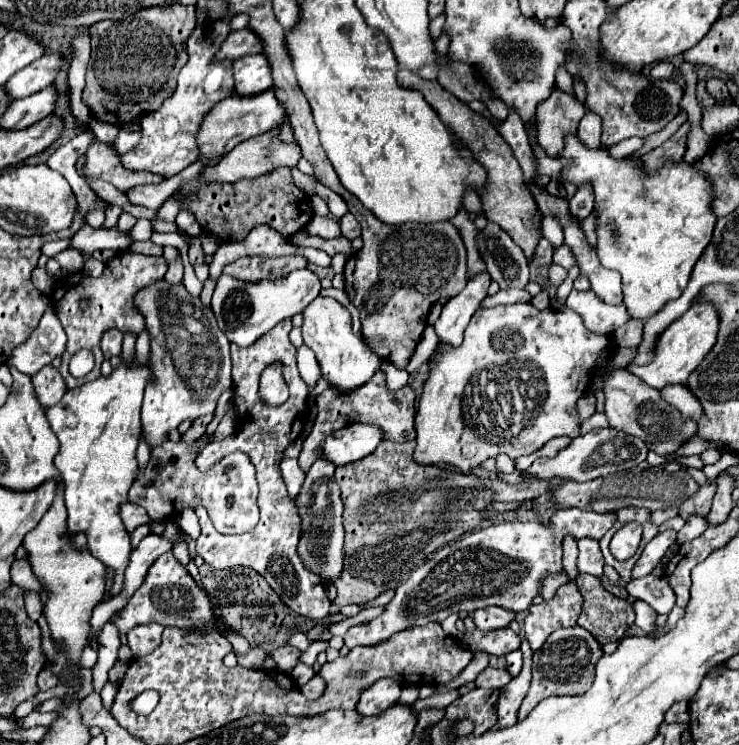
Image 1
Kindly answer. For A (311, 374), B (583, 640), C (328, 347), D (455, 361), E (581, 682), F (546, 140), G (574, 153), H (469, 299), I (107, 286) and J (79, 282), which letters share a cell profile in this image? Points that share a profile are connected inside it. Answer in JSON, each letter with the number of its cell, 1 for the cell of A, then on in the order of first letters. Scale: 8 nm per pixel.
{"A":1,"B":2,"C":3,"D":4,"E":2,"F":5,"G":6,"H":7,"I":8,"J":8}

